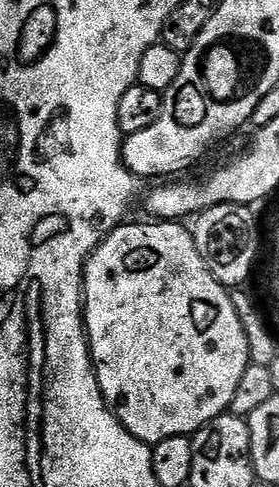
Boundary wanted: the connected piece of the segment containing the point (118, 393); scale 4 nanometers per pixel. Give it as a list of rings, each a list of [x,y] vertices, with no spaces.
[[[146,221],[147,223],[124,222],[110,231],[99,242],[99,247],[87,256],[83,269],[83,326],[87,329],[87,343],[91,346],[91,363],[95,367],[95,376],[99,382],[101,393],[109,405],[109,409],[117,417],[117,421],[130,435],[143,443],[154,445],[165,441],[165,437],[185,435],[194,436],[209,421],[224,414],[233,401],[233,393],[237,393],[237,384],[241,381],[245,369],[251,364],[249,341],[245,337],[245,329],[241,325],[241,317],[237,317],[237,309],[233,309],[231,291],[213,277],[213,273],[205,265],[201,253],[197,253],[195,236],[187,231],[179,221]]]

